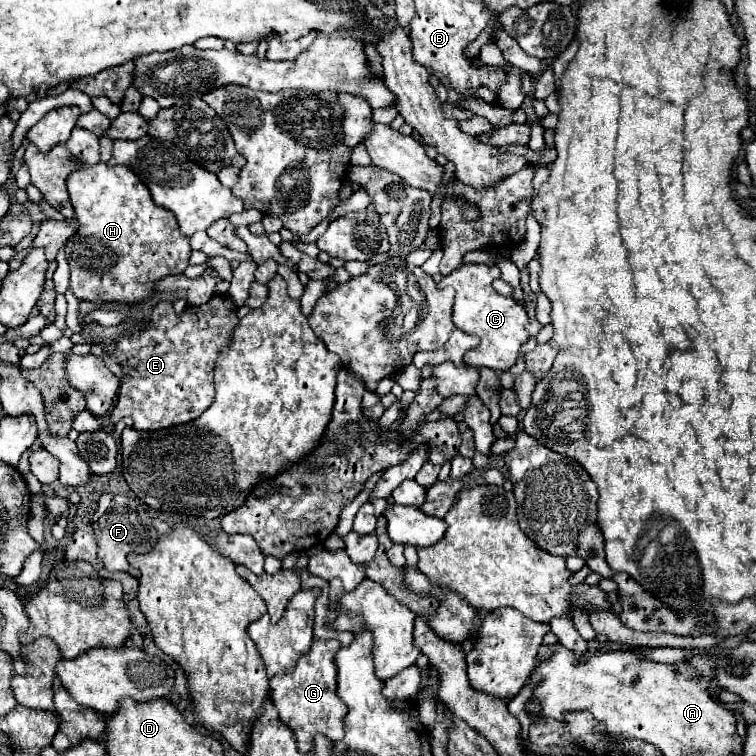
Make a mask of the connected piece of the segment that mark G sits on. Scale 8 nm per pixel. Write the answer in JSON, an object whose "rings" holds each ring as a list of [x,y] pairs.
{"rings":[[[315,638],[309,654],[301,656],[295,668],[271,678],[271,696],[279,710],[279,720],[295,734],[299,752],[309,752],[313,746],[313,738],[317,734],[323,734],[329,740],[343,738],[341,720],[347,714],[347,706],[337,696],[335,654],[339,648],[341,648],[339,640]]]}

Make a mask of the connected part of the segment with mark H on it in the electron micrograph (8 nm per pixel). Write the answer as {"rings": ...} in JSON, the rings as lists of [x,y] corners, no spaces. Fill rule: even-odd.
{"rings":[[[85,166],[69,174],[67,188],[79,228],[65,254],[71,266],[71,290],[79,300],[135,304],[153,292],[153,284],[189,266],[189,238],[179,232],[175,216],[157,206],[137,176],[125,166]]]}

